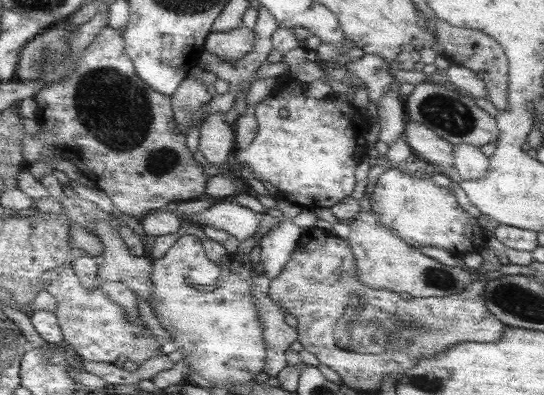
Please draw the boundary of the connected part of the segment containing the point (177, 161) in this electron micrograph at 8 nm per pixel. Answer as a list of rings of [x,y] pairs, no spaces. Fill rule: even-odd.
[[[104,27],[93,38],[93,41],[82,49],[82,54],[76,60],[76,66],[70,71],[67,77],[61,81],[53,81],[48,83],[45,87],[41,87],[37,93],[32,95],[38,107],[37,117],[39,123],[39,131],[36,134],[25,134],[20,139],[20,146],[22,149],[22,159],[25,159],[29,164],[34,161],[49,162],[50,159],[55,160],[65,159],[73,162],[73,165],[89,180],[92,181],[97,190],[102,191],[111,200],[113,207],[120,211],[120,213],[141,220],[147,213],[153,210],[164,209],[165,205],[169,203],[180,203],[202,198],[202,194],[207,183],[207,178],[202,172],[203,167],[199,166],[193,160],[192,153],[184,144],[184,133],[176,129],[176,123],[172,114],[169,96],[161,95],[149,89],[137,76],[132,67],[131,60],[124,54],[123,38],[119,31],[115,31],[109,27]]]

